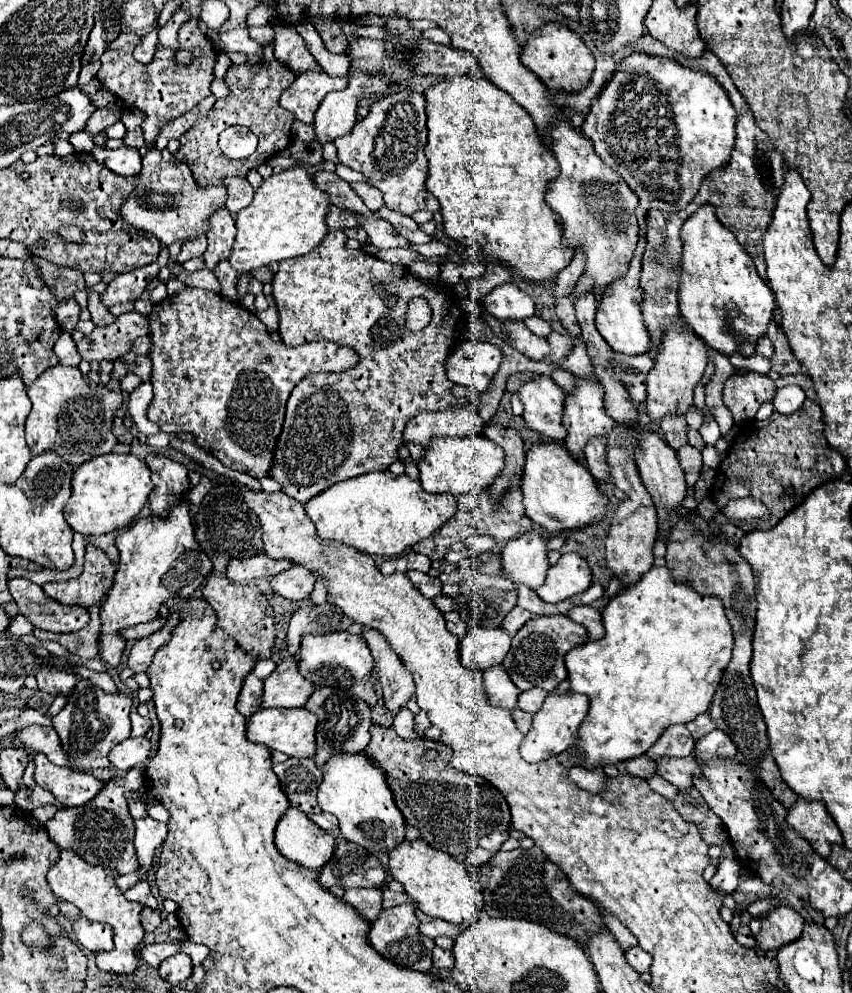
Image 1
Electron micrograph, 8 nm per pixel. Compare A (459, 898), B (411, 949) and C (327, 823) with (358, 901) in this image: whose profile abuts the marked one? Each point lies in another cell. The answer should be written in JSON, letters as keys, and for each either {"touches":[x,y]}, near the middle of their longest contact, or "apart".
{"A":"apart","B":{"touches":[377,916]},"C":"apart"}

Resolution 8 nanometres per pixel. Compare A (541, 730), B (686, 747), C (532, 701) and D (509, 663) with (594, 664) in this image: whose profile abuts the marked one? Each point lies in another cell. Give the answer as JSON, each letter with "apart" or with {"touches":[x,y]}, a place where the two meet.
{"A":{"touches":[586,713]},"B":{"touches":[662,733]},"C":"apart","D":{"touches":[564,662]}}

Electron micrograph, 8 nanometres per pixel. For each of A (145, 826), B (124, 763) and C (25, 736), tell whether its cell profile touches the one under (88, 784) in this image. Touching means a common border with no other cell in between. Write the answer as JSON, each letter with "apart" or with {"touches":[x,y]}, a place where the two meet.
{"A":"apart","B":"apart","C":{"touches":[50,760]}}

